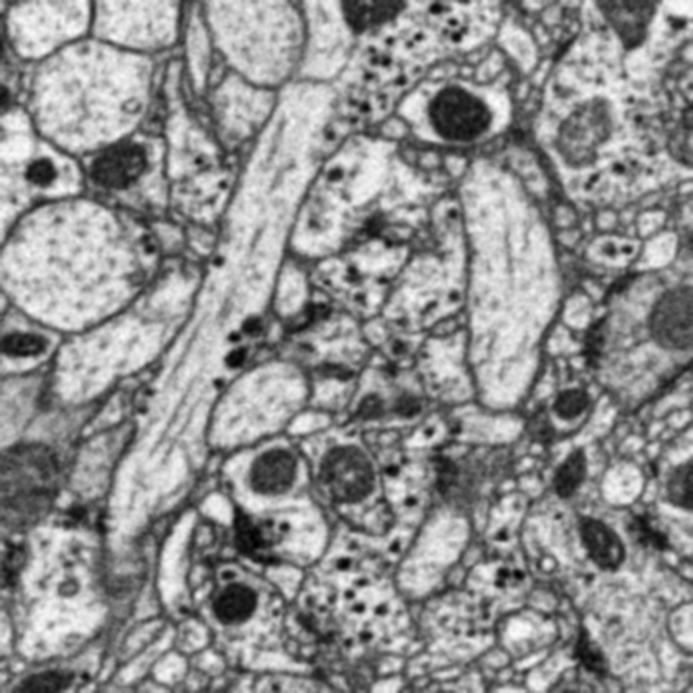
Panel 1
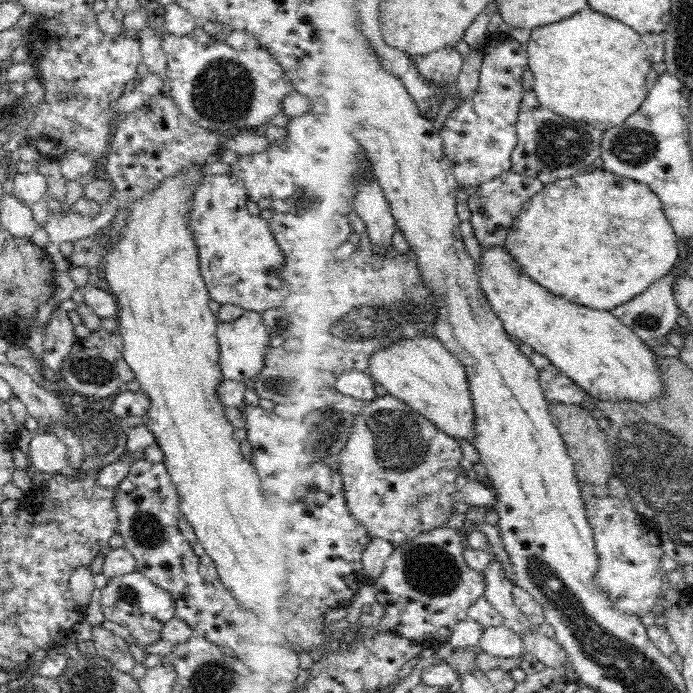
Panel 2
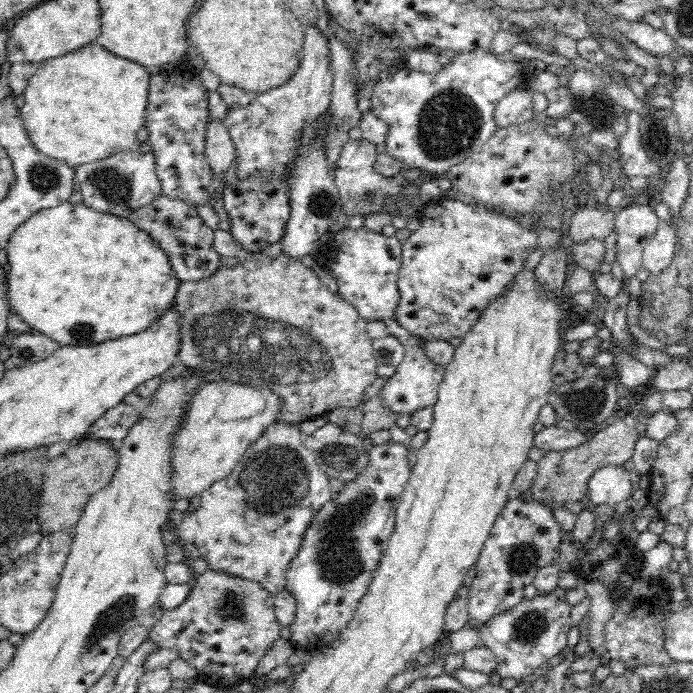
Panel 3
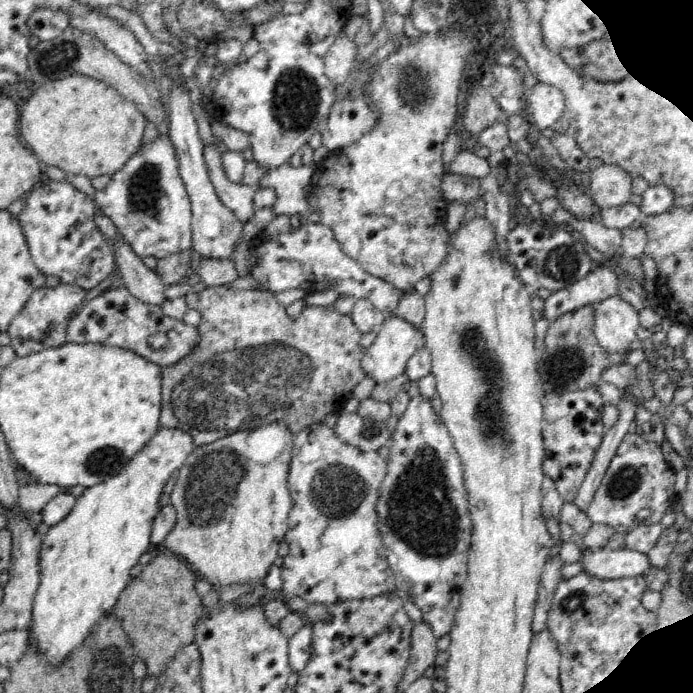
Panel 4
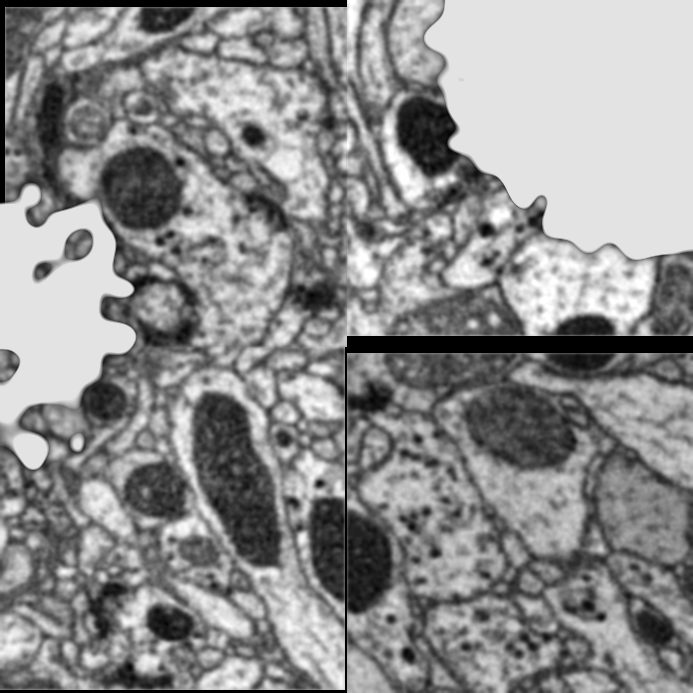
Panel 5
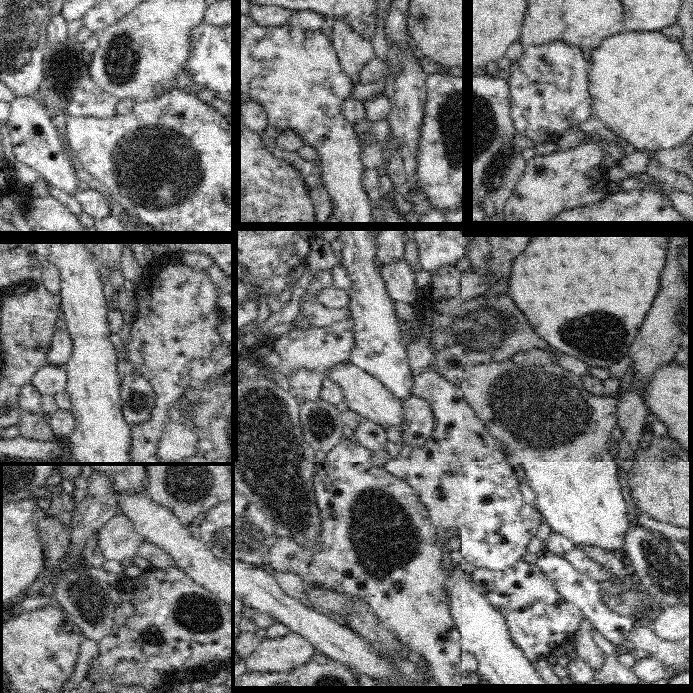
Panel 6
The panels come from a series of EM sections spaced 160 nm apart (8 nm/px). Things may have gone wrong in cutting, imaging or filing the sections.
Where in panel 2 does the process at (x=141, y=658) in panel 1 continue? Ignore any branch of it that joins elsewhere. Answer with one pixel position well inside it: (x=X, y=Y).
(x=550, y=651)

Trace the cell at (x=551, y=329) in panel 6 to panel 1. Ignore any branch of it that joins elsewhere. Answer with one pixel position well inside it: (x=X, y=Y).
(x=69, y=265)

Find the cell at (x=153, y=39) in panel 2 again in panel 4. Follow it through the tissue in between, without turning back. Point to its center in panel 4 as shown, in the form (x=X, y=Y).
(x=338, y=62)

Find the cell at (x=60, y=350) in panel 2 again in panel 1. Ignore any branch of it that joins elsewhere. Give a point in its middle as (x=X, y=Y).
(x=624, y=606)

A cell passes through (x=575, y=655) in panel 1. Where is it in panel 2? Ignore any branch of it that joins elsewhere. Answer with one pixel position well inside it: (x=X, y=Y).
(x=110, y=647)

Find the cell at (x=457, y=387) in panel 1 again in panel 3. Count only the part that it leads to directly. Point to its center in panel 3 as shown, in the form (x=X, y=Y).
(x=415, y=381)

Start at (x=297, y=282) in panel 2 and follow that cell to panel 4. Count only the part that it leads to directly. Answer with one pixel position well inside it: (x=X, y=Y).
(x=308, y=257)

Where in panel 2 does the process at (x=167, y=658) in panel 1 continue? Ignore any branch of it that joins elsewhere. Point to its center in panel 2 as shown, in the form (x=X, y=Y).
(x=500, y=642)

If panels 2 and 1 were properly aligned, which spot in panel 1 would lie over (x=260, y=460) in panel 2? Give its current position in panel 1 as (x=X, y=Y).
(x=407, y=486)

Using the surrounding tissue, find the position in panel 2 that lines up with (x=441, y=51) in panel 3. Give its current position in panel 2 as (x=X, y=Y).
(x=238, y=24)

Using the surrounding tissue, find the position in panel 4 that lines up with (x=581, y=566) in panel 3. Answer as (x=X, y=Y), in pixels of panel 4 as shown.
(x=639, y=402)

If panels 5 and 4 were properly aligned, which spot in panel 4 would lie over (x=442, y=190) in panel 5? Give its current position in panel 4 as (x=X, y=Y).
(x=167, y=262)

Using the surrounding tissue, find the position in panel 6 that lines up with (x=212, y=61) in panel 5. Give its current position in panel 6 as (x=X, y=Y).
(x=226, y=37)

